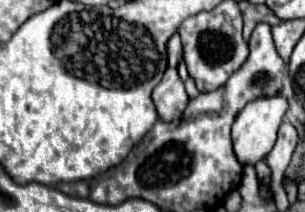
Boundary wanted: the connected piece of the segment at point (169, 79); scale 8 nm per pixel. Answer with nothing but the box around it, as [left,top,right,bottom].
[152,68,188,120]

